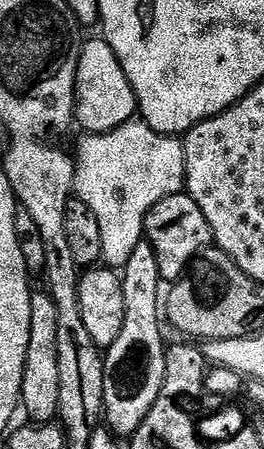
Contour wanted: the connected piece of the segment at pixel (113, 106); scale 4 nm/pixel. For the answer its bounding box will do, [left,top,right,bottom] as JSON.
[73,38,137,134]

